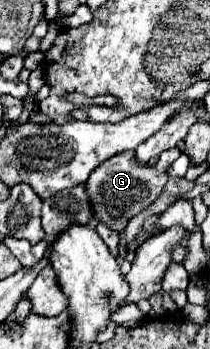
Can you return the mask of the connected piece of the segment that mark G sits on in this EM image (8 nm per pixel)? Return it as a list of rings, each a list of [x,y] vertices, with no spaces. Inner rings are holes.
[[[172,148],[172,150],[166,150],[164,154],[158,156],[156,166],[140,166],[134,162],[134,150],[126,150],[126,152],[116,154],[114,158],[106,160],[106,162],[102,162],[88,178],[88,196],[92,198],[92,208],[94,208],[96,220],[104,222],[112,230],[120,232],[124,228],[124,224],[134,214],[144,210],[148,204],[152,204],[162,194],[164,184],[168,182],[166,170],[178,156],[180,156],[180,148]],[[108,208],[122,208],[122,214],[112,216],[108,212]]]

